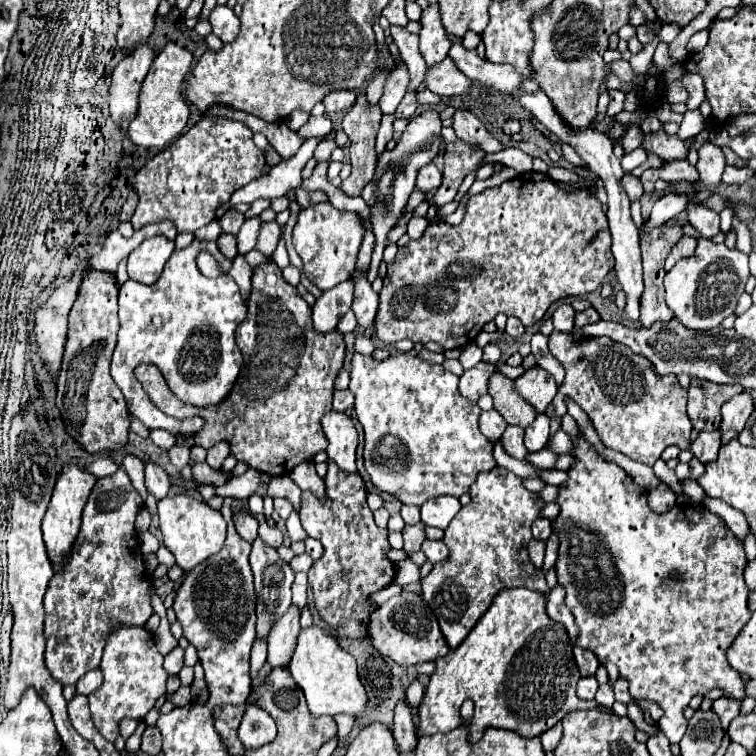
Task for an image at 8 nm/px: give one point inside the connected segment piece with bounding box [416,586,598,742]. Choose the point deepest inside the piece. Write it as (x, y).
(517, 665)

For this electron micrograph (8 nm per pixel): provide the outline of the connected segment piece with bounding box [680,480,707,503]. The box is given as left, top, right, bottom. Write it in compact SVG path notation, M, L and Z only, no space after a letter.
M695 480L680 481L684 492L694 501L702 503L703 499L707 497L703 488Z

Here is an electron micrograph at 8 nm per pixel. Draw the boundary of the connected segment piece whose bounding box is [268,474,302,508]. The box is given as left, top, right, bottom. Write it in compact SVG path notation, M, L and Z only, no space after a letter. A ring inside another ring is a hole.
M288 474L272 476L272 480L268 484L268 496L284 496L294 504L294 508L298 508L298 504L300 504L300 494L302 494L302 490L288 478Z

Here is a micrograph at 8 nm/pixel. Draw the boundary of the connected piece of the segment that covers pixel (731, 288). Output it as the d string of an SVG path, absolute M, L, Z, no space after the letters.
M700 238L696 254L692 254L692 258L682 258L682 262L676 262L676 266L666 272L666 304L686 328L716 328L726 316L734 312L748 276L750 272L746 254L740 250L730 250L726 244L714 244L712 240Z

